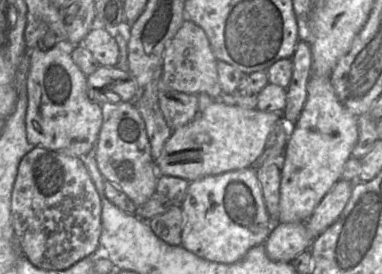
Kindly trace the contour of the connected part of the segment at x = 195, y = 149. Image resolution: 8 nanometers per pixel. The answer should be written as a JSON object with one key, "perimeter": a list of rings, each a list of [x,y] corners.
{"perimeter":[[[215,99],[195,120],[172,131],[156,162],[157,173],[193,182],[206,176],[252,167],[262,154],[273,126],[281,117],[282,113],[244,109]]]}

